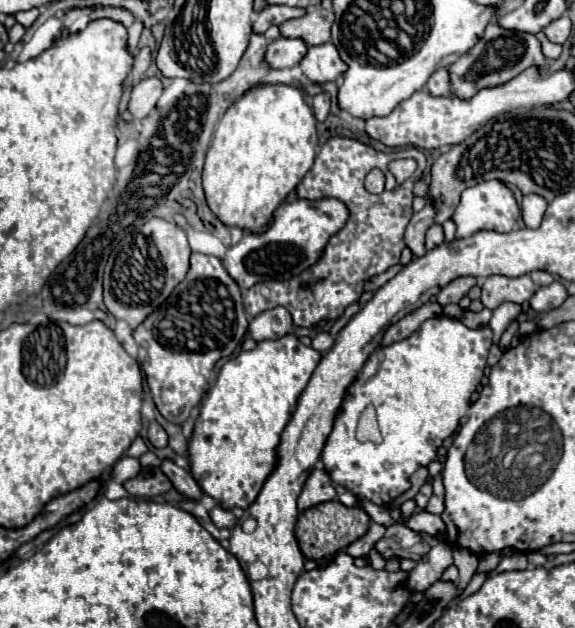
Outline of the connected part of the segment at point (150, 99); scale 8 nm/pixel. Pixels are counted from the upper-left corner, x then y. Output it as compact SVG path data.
M150 77L150 79L138 81L138 83L132 87L130 101L128 101L128 111L130 111L130 115L132 115L134 119L136 119L136 117L138 117L138 119L146 117L146 115L154 109L156 101L160 99L160 95L162 95L162 83L160 83L160 79Z

